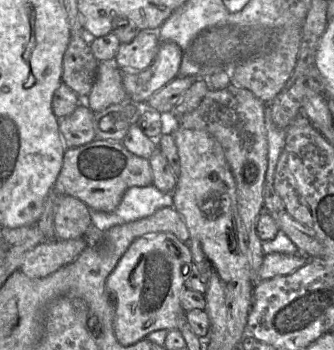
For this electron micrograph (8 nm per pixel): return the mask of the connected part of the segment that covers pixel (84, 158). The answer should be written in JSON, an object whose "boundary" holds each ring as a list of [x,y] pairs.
{"boundary":[[[95,139],[74,148],[66,148],[63,163],[52,192],[83,201],[90,210],[112,212],[125,191],[134,186],[152,185],[150,161],[129,152],[121,141]]]}

